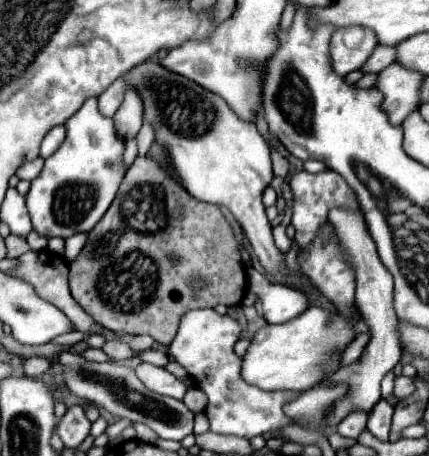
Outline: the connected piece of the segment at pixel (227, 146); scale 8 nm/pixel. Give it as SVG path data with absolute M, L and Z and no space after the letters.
M142 62L122 78L126 86L132 86L138 92L144 104L144 120L150 122L156 134L154 142L166 148L168 162L180 184L200 202L230 208L234 218L242 224L262 266L270 272L288 276L292 286L306 292L302 278L284 266L282 252L276 250L272 240L272 226L262 204L262 192L272 180L272 162L270 148L256 126L242 122L218 94L166 70L158 62Z

